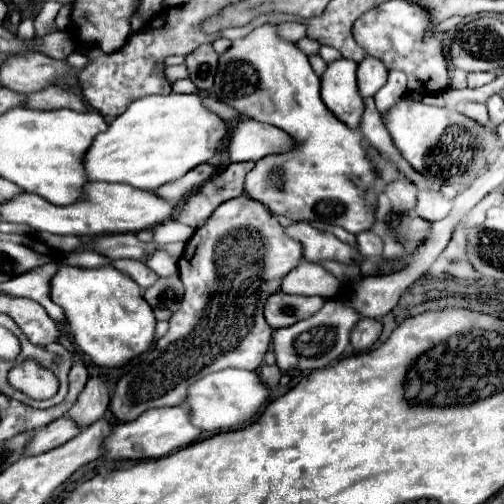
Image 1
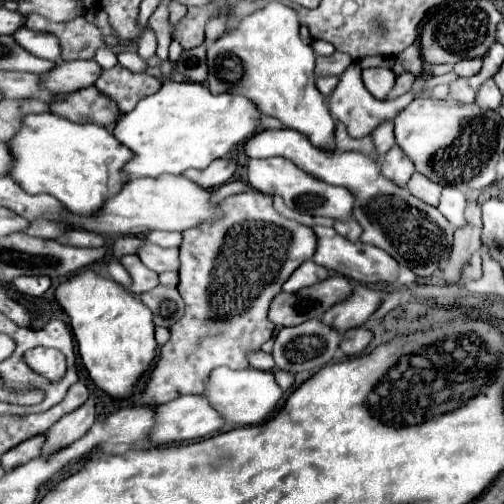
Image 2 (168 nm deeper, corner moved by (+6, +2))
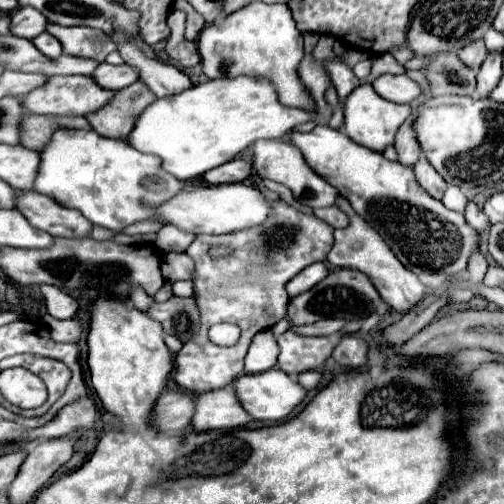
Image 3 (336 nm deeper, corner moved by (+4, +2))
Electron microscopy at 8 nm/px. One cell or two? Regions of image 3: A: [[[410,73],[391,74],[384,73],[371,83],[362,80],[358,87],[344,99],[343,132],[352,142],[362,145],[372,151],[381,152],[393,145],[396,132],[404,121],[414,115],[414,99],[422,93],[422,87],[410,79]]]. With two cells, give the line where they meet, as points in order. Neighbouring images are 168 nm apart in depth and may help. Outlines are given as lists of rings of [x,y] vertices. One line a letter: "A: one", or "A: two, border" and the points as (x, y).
A: two, border (371, 83), (371, 86), (387, 100), (411, 104)

